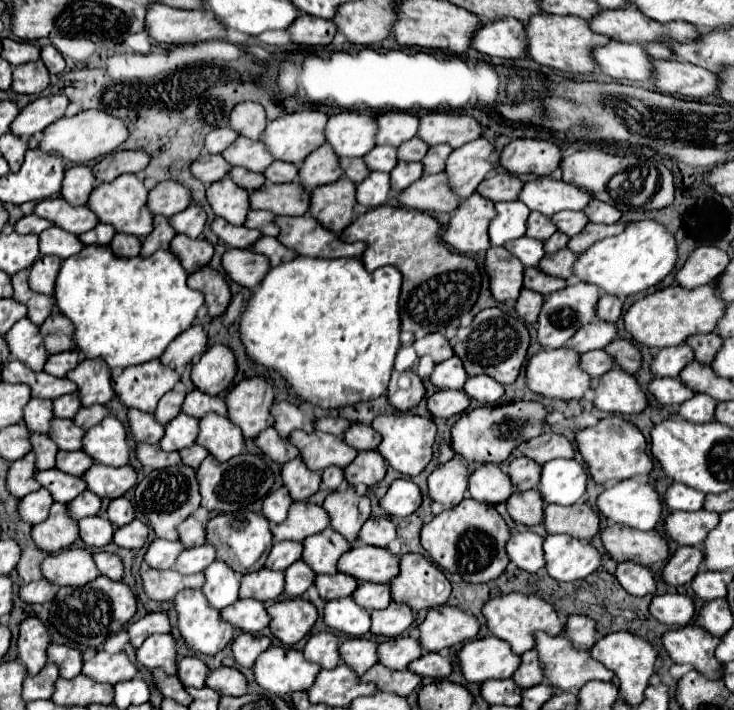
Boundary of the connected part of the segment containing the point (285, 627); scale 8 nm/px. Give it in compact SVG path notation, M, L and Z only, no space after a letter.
M304 598L280 600L268 608L268 614L272 618L272 634L288 646L302 640L318 620L316 606Z

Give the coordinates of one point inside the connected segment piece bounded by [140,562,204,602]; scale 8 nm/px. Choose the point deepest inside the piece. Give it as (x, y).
(161, 585)

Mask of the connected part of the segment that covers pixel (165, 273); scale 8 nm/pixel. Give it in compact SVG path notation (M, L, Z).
M86 246L80 254L62 262L54 298L60 312L76 326L74 340L86 358L100 356L106 360L110 370L124 370L128 366L160 358L168 344L192 326L200 306L204 304L204 294L192 290L186 280L188 272L170 250L158 250L148 258L118 258L110 252L110 246Z

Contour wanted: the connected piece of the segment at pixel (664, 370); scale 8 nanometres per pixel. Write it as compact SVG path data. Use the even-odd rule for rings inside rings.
M686 344L662 348L660 354L652 360L652 372L656 376L678 376L680 370L694 360L694 352Z

